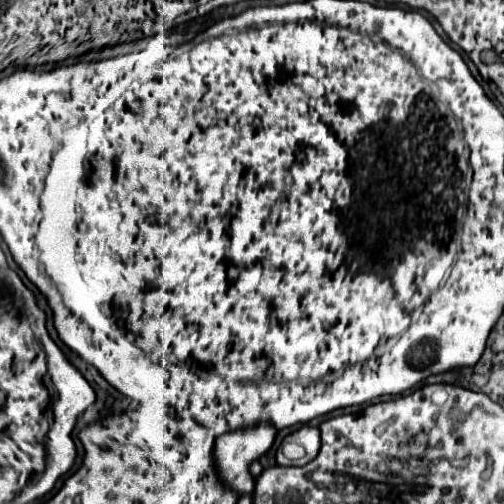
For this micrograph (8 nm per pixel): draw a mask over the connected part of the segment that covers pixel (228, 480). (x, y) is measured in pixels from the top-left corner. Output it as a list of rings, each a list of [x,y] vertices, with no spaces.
[[[257,425],[257,429],[241,429],[241,433],[217,437],[215,461],[223,483],[241,495],[251,493],[253,477],[249,465],[271,449],[275,435],[277,429],[273,425]]]

